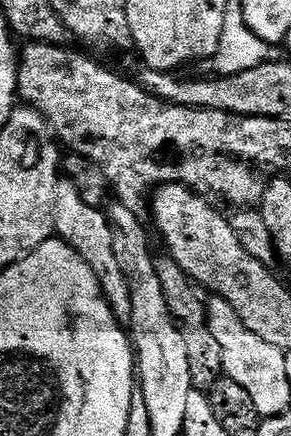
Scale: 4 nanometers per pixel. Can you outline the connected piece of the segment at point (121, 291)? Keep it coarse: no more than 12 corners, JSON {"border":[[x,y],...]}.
{"border":[[66,178],[54,207],[57,235],[94,272],[119,321],[132,314],[114,229]]}

